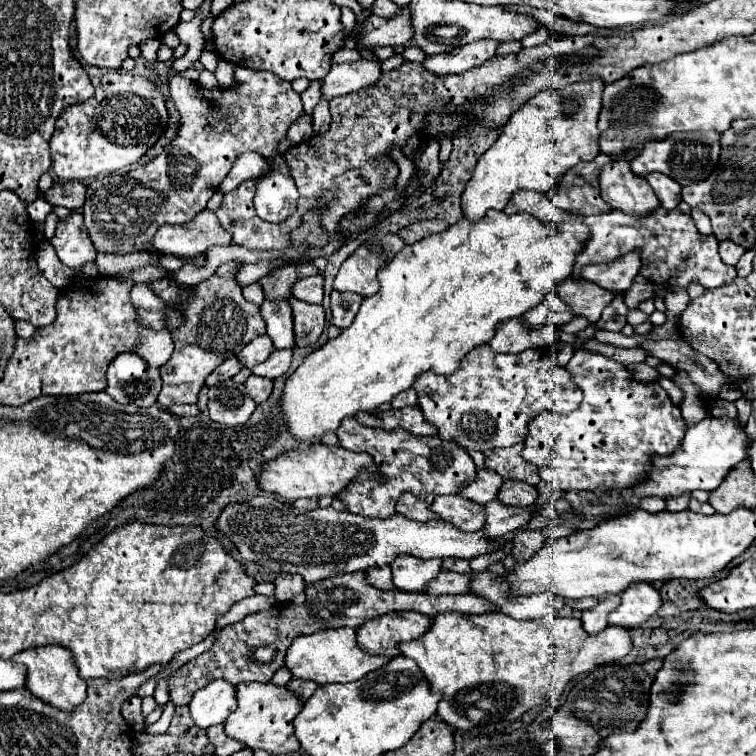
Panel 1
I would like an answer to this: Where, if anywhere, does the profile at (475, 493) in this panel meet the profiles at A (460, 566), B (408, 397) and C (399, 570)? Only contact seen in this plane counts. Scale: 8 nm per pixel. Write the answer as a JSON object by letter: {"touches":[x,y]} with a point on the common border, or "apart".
{"A":"apart","B":"apart","C":"apart"}

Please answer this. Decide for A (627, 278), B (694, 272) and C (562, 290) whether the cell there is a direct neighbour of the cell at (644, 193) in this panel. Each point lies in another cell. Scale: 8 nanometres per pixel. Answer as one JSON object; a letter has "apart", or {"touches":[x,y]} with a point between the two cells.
{"A":"apart","B":{"touches":[633,214]},"C":"apart"}

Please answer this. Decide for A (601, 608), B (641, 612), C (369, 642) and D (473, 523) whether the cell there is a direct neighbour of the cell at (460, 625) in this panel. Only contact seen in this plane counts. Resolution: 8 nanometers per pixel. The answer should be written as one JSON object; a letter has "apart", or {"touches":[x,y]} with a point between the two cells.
{"A":{"touches":[591,632]},"B":{"touches":[619,626]},"C":{"touches":[414,638]},"D":"apart"}

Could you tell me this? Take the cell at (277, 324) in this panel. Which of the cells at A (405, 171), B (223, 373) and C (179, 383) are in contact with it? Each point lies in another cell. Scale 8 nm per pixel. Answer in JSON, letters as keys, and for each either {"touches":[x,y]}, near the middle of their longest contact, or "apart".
{"A":"apart","B":"apart","C":{"touches":[262,319]}}

